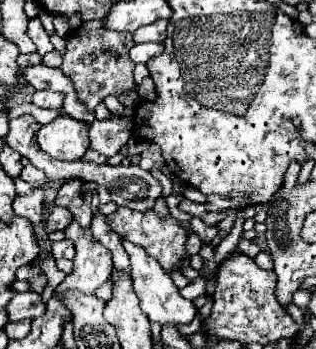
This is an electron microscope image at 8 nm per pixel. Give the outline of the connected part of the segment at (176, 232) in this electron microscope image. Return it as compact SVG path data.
M120 206L116 212L106 216L106 222L110 222L110 226L114 226L114 232L120 236L120 240L130 240L132 244L142 246L152 258L156 258L162 264L162 268L168 274L174 272L174 266L182 266L182 260L190 258L190 254L186 252L186 240L190 236L190 230L186 226L182 226L172 214L166 218L160 218L154 208L150 208L146 212L138 212L138 210Z

